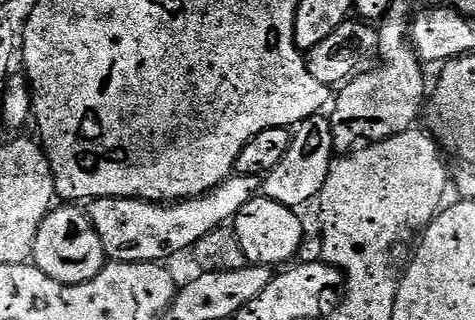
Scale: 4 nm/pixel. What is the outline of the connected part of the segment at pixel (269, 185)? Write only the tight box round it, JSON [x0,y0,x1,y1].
[262,113,336,210]

